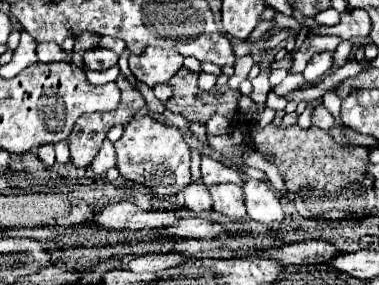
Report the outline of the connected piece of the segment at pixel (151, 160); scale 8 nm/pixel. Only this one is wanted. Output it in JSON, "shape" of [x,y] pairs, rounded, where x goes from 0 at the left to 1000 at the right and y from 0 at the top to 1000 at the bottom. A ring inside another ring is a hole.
{"shape":[[[359,407],[332,435],[306,512],[306,589],[327,632],[375,653],[459,653],[459,681],[480,674],[501,639],[501,519],[459,442],[438,442],[401,407]]]}

